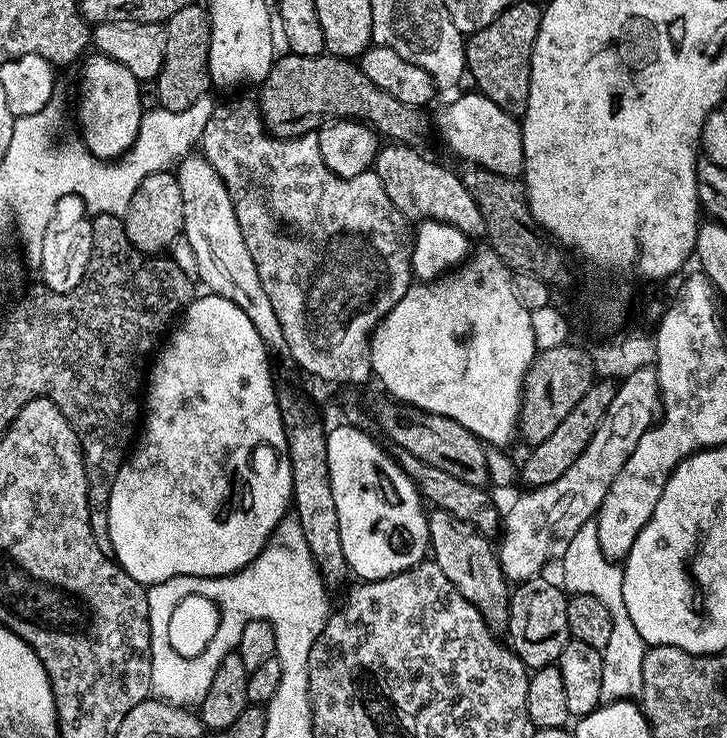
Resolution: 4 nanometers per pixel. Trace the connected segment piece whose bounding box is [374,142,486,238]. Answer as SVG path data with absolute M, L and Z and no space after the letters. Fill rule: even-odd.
M388 142L377 152L374 171L390 202L398 206L410 222L437 220L462 230L462 234L470 238L483 237L486 222L482 222L482 210L478 210L478 202L474 202L470 190L466 190L463 179L420 151L416 146Z

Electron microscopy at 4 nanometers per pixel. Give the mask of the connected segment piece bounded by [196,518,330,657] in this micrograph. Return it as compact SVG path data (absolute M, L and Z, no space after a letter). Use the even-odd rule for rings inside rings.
M285 518L276 527L265 548L241 572L215 578L198 576L196 580L204 587L196 599L207 600L211 592L217 591L215 603L223 611L224 608L228 611L225 613L235 613L237 617L250 620L264 620L274 630L277 649L284 651L285 648L296 656L303 657L306 649L314 646L330 615L329 589L325 588L320 577L310 554L310 546L306 546L302 526L294 518ZM235 608L236 612L232 612Z

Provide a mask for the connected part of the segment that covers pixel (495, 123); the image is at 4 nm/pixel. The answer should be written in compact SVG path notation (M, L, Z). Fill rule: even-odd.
M469 90L465 96L452 100L437 116L434 128L440 131L444 144L456 156L468 160L469 165L494 170L494 174L519 177L524 170L521 121L511 116L502 106L494 106L490 98Z

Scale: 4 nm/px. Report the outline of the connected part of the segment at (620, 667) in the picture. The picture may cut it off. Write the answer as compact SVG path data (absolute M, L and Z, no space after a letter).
M588 523L570 538L570 546L566 546L566 554L559 561L558 567L564 575L562 584L571 595L590 594L598 598L610 610L610 642L603 648L602 662L602 701L631 700L643 697L642 658L646 645L642 634L634 630L634 622L630 622L630 613L626 611L626 598L622 598L623 567L615 560L608 560L602 554L602 546L598 546L598 530L595 523Z

